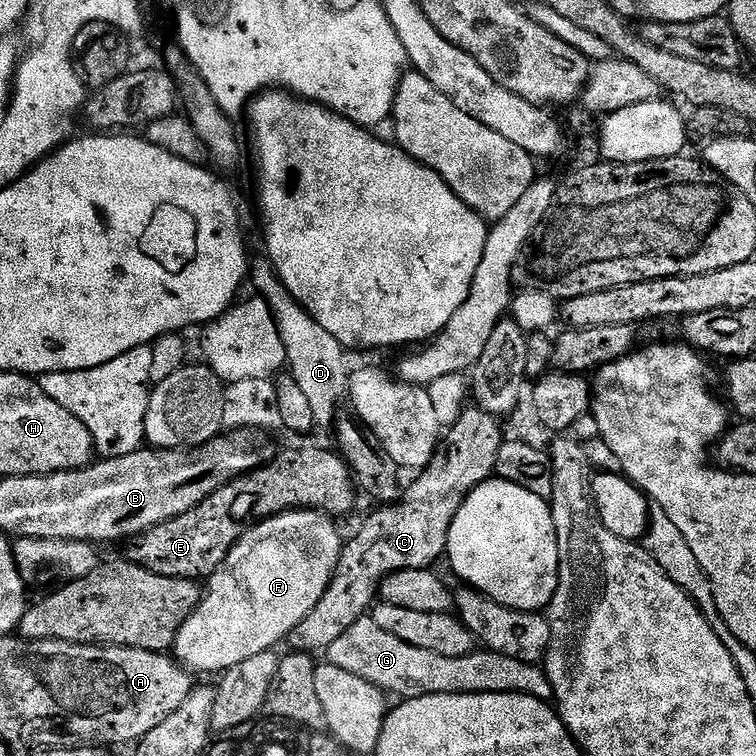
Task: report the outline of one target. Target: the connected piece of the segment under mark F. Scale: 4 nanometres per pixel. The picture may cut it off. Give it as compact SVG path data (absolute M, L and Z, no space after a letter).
M297 510L283 512L280 516L271 516L269 520L252 525L230 550L222 566L218 566L218 570L208 577L200 604L176 635L175 659L196 674L223 674L229 668L238 666L238 662L254 658L254 654L273 651L279 640L287 641L294 626L298 626L314 610L314 606L318 606L340 564L342 539L336 524L333 517L322 512Z

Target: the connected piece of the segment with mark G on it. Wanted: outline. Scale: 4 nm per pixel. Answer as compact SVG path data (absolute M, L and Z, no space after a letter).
M365 618L354 622L334 646L326 653L327 663L338 666L338 670L346 670L349 674L358 674L358 678L366 678L374 686L378 686L385 694L400 696L401 701L422 698L430 694L506 694L517 692L533 696L548 702L553 699L552 683L543 667L526 662L518 662L518 658L506 658L506 654L473 650L462 658L442 658L442 654L434 654L431 650L421 650L418 646L410 646L410 642L402 642L402 638L394 638L394 634L386 634L378 622Z

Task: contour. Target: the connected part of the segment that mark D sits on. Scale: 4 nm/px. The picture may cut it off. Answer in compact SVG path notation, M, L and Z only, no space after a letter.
M261 258L257 264L255 261L251 265L250 284L260 291L257 292L259 299L266 301L274 314L278 332L285 344L290 375L306 393L306 399L310 401L310 406L314 409L317 425L323 426L328 423L331 425L337 419L336 411L339 410L340 403L343 400L345 403L350 396L349 353L344 345L338 342L338 338L334 338L334 334L322 330L322 326L318 326L316 319L290 295L286 286L280 281L280 275L267 259Z

